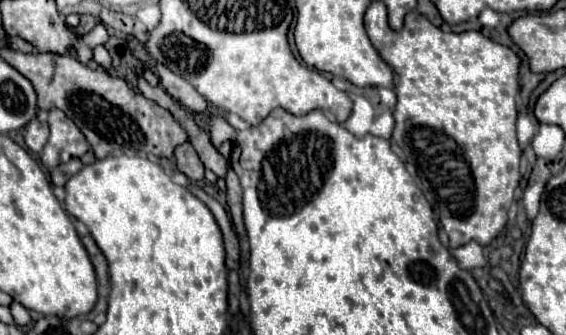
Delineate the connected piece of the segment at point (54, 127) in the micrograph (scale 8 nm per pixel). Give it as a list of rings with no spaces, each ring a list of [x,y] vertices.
[[[48,111],[50,139],[42,149],[42,163],[52,169],[70,159],[78,159],[88,151],[88,141],[82,131],[62,111]]]

